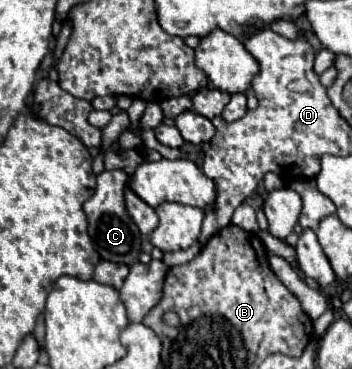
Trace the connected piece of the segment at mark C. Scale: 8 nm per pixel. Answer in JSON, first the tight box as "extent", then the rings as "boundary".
{"extent":[83,169,141,267],"boundary":[[[119,169],[103,171],[97,177],[95,193],[83,205],[83,209],[89,219],[89,235],[93,239],[95,251],[101,255],[101,259],[111,261],[111,263],[125,263],[127,267],[131,267],[139,259],[139,253],[141,253],[141,243],[137,243],[137,241],[141,241],[141,233],[125,209],[125,199],[123,199],[125,183],[127,183],[127,175],[123,171],[119,171]]]}

